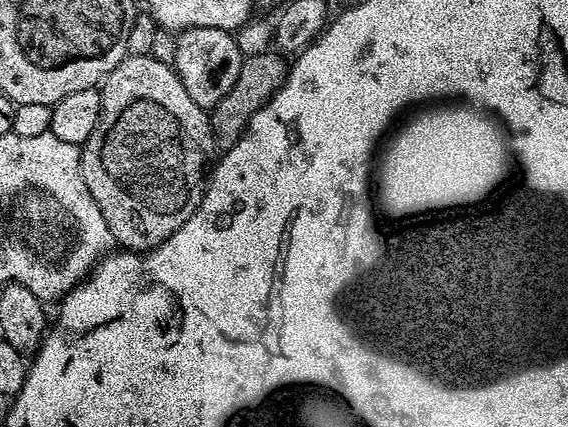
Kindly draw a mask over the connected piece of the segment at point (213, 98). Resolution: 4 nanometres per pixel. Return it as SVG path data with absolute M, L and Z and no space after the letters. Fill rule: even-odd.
M203 26L187 28L177 36L177 49L172 67L183 82L187 94L191 94L191 99L201 108L212 110L227 94L227 90L235 86L235 78L239 78L242 59L243 55L236 45L233 32Z

